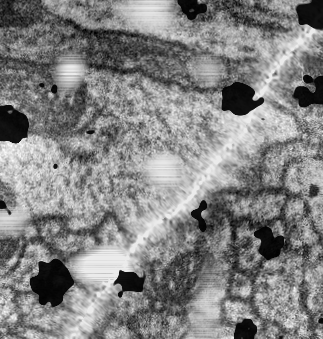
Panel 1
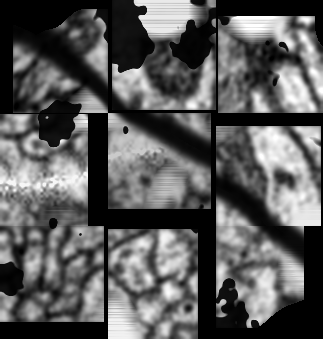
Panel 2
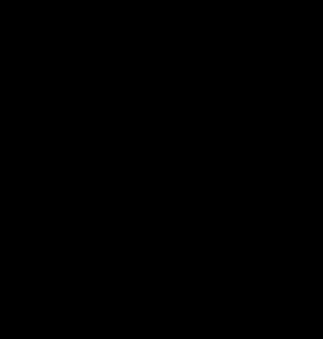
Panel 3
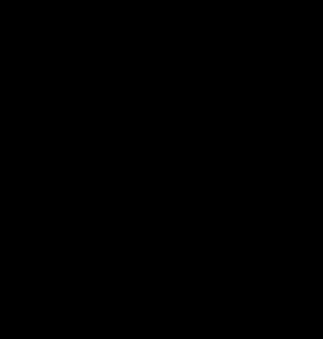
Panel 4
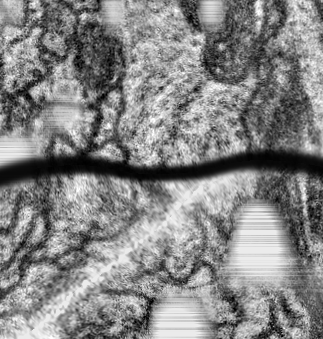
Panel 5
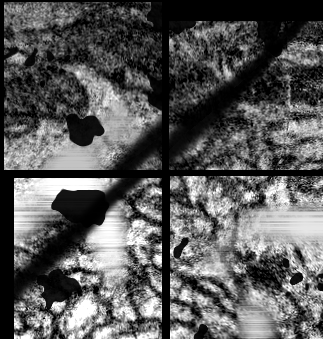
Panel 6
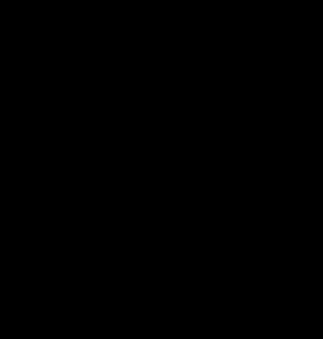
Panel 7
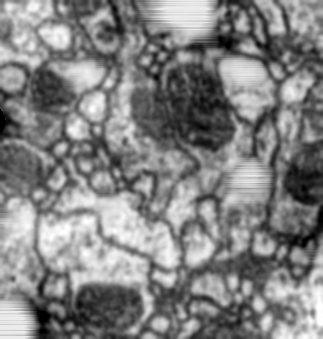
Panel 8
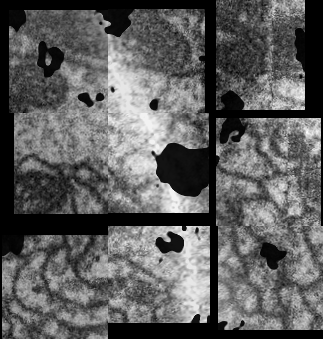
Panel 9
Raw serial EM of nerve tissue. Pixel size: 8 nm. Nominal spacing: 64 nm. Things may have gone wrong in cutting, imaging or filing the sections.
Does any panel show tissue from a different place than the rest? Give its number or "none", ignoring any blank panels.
8

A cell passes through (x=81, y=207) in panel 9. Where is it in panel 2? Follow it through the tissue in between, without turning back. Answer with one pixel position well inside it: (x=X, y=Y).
(x=14, y=121)

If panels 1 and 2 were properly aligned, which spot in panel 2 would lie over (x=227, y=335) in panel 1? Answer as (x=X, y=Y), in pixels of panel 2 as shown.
(x=49, y=272)

